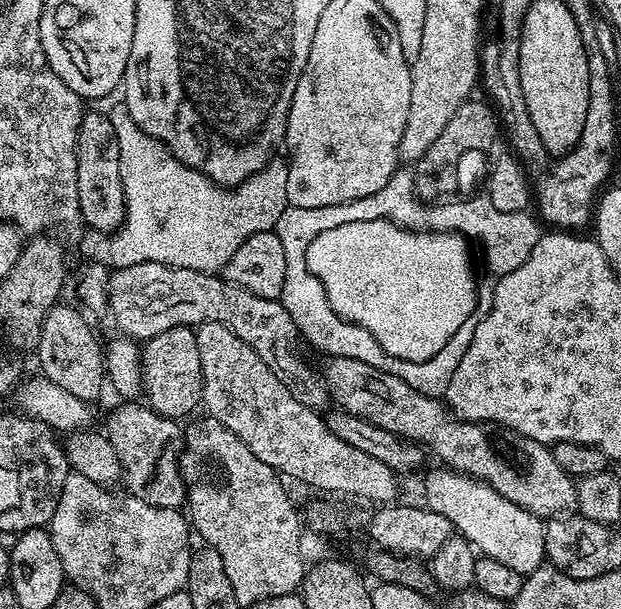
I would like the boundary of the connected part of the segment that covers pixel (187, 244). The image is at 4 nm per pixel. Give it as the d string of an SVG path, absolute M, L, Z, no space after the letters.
M118 104L118 106L112 108L109 107L108 113L112 120L112 128L116 128L116 140L120 144L120 180L122 181L124 200L126 201L126 219L122 221L122 227L115 230L109 239L109 242L111 241L110 250L114 253L113 265L115 267L144 264L145 262L159 262L165 266L188 268L189 270L221 271L222 266L232 258L232 252L236 252L236 248L240 248L240 244L244 244L244 240L248 240L248 236L256 236L256 232L274 230L278 225L280 216L285 212L287 206L290 205L288 200L288 162L285 157L275 156L271 158L267 166L260 172L256 172L250 178L245 178L239 186L227 188L218 185L217 182L212 181L208 176L201 174L199 170L193 170L190 166L185 166L163 142L157 142L152 136L145 134L132 120L126 105Z

